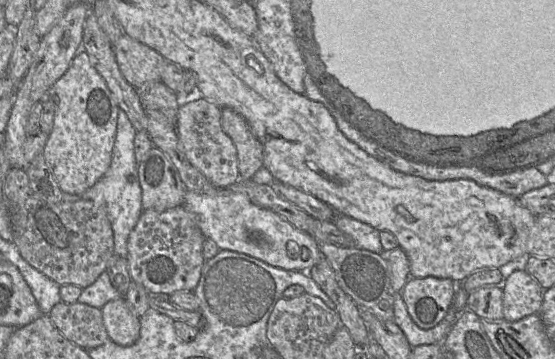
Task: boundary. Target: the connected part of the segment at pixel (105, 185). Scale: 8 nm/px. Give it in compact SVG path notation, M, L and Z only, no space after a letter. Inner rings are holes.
M119 108L117 132L109 169L100 180L83 194L72 195L63 192L64 202L75 202L85 199L94 202L95 205L104 209L114 234L114 253L123 258L127 258L129 235L136 226L143 211L142 190L138 176L138 162L134 154L134 139L136 133L137 131L131 124L126 113Z

